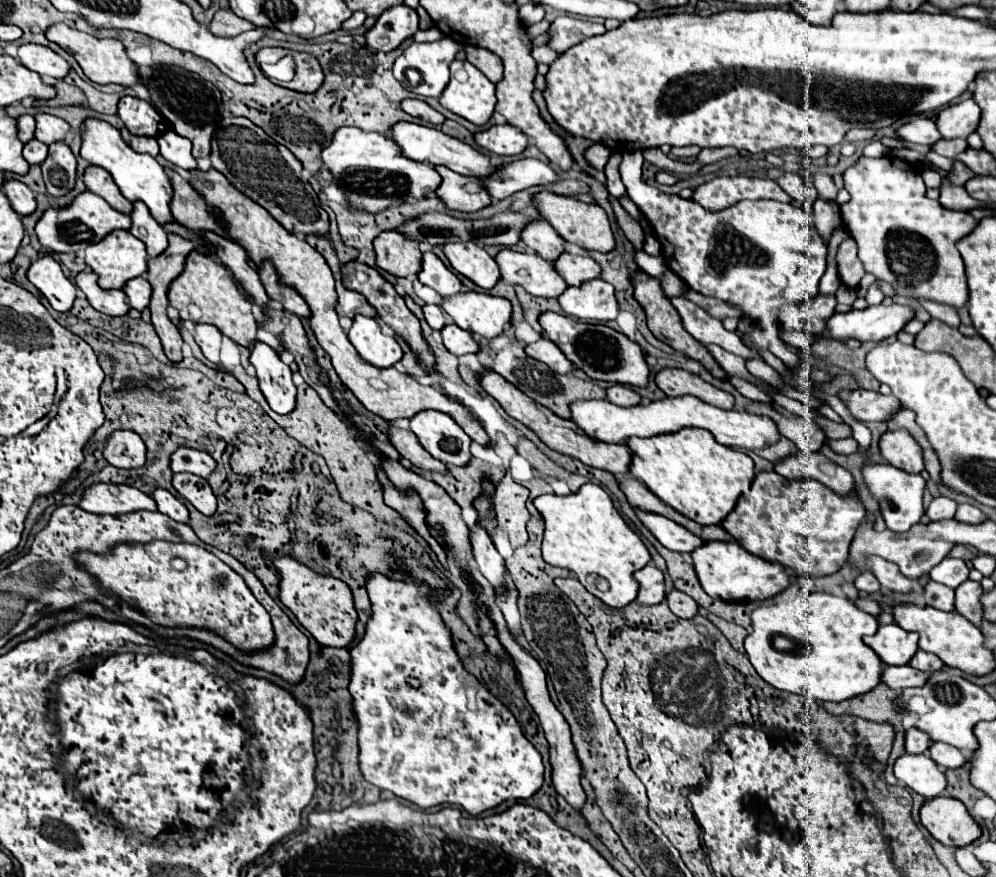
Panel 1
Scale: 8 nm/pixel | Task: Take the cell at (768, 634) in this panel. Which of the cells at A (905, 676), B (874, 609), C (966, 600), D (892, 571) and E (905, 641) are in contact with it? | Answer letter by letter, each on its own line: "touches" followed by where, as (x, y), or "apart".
A: touches (882, 673)
B: touches (863, 610)
C: apart
D: apart
E: touches (871, 647)

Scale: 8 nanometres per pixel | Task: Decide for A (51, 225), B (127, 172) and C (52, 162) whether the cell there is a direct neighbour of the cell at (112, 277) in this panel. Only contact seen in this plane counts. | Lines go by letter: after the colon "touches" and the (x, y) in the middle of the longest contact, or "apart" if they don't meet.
A: touches (105, 236)
B: apart
C: apart

